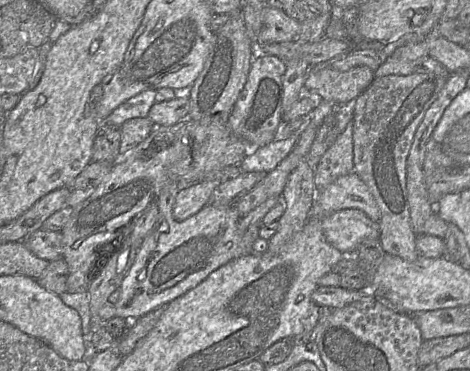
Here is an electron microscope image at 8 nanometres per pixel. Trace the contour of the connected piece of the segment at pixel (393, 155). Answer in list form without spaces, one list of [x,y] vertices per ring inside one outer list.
[[[412,73],[373,79],[355,99],[352,118],[355,172],[373,194],[381,213],[380,241],[386,254],[408,262],[419,257],[412,230],[407,191],[407,158],[415,132],[449,76]]]

